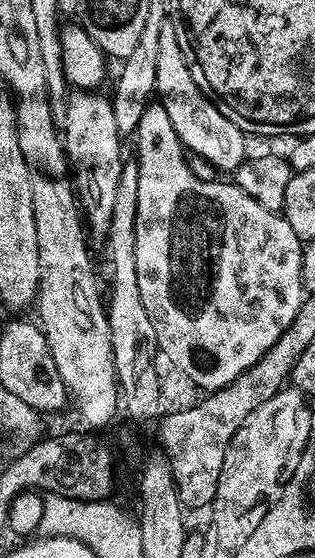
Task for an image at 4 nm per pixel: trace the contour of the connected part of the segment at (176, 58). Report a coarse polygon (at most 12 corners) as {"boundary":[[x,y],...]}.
{"boundary":[[174,21],[160,31],[156,93],[193,156],[223,174],[247,134],[211,100]]}

